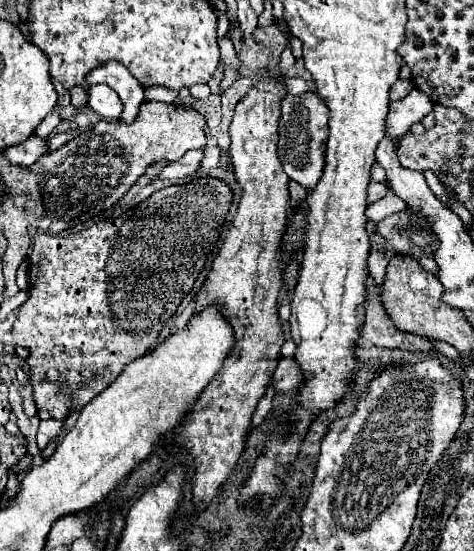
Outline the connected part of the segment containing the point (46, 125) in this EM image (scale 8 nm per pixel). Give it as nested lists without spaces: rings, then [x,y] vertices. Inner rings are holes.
[[[59,105],[37,125],[37,129],[35,129],[35,135],[37,137],[41,137],[41,139],[45,139],[45,137],[49,137],[51,135],[51,131],[61,123],[61,117],[59,117]]]

